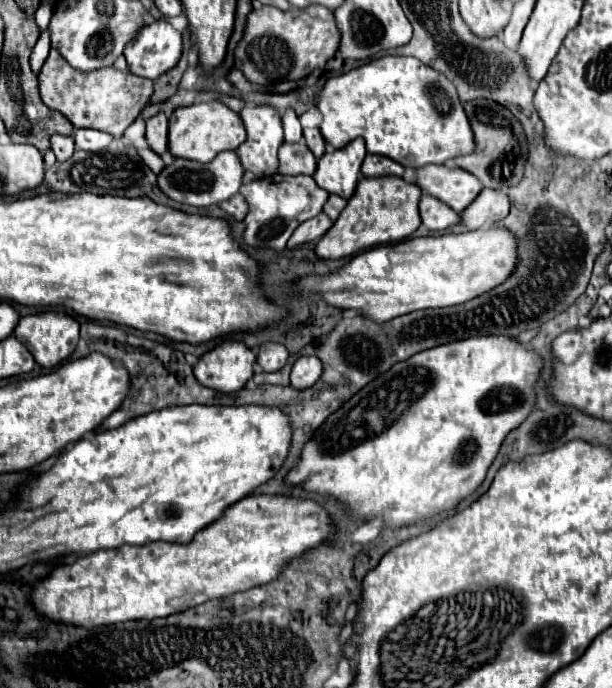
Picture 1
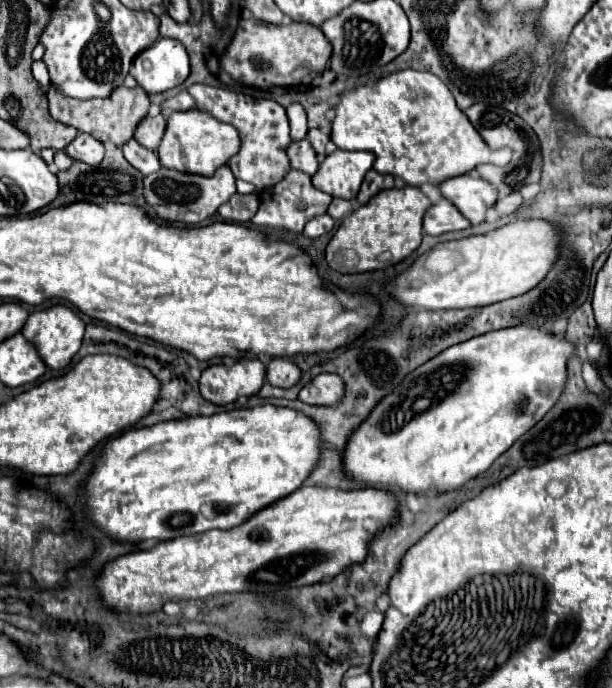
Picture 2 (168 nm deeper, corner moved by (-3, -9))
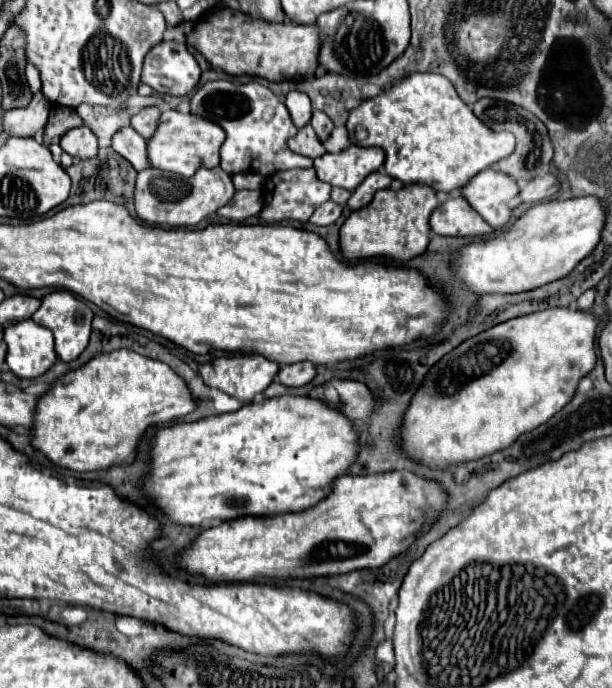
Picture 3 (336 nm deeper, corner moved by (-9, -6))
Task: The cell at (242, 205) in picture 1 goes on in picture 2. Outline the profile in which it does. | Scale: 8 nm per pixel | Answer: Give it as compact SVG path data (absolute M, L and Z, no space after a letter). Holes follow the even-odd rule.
M233 194L231 200L219 208L219 214L227 222L243 224L243 222L249 222L255 216L257 206L259 206L259 196L257 194L247 194L247 196Z

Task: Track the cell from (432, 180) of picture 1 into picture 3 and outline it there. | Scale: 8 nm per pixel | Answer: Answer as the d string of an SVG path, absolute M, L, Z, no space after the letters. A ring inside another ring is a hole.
M485 169L475 175L463 189L469 205L495 229L501 229L511 219L511 201L517 197L519 187L515 179L495 171Z

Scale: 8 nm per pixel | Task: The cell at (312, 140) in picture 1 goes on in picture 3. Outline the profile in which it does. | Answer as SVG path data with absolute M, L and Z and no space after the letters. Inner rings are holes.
M313 111L313 117L311 117L311 127L315 129L317 137L321 141L325 141L333 129L333 121L323 113L323 111Z

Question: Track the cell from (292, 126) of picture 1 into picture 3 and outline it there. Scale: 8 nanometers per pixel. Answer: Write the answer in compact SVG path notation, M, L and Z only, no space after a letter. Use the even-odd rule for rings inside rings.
M289 91L285 95L285 107L289 109L289 115L291 115L297 129L301 129L309 123L309 119L311 119L311 101L305 93Z

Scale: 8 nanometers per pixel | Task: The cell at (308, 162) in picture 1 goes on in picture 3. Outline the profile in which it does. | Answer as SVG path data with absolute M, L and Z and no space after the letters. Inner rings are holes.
M311 125L299 129L297 135L291 137L291 141L287 141L287 147L293 149L293 153L299 153L299 155L305 155L305 157L311 157L311 159L325 153L325 147L319 141L319 137L315 135L315 131L311 129Z

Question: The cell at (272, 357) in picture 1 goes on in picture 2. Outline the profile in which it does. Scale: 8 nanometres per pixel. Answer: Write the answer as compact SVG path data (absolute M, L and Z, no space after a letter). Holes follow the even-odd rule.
M273 358L267 366L267 380L273 386L289 388L301 378L301 370L289 358Z

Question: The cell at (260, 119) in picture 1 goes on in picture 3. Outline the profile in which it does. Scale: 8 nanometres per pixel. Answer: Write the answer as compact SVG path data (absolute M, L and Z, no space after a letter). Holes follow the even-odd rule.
M209 81L191 97L191 113L207 117L209 121L223 127L227 139L221 147L221 167L225 173L257 173L263 163L271 163L277 171L295 167L313 167L313 159L293 153L287 147L287 139L295 135L287 107L261 83L231 83L231 81Z

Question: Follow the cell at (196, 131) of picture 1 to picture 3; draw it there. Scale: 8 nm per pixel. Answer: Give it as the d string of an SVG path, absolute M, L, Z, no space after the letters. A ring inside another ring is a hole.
M163 95L163 103L157 107L161 111L159 125L153 137L147 141L147 159L151 167L181 177L191 177L199 167L213 169L219 165L219 149L225 141L225 133L217 123L193 115L188 96Z

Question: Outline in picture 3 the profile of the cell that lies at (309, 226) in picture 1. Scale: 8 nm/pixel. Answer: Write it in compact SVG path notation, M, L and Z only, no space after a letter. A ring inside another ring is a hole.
M327 201L327 203L323 203L315 209L309 223L313 223L313 225L331 225L339 219L339 215L341 215L341 205L335 205L333 201Z

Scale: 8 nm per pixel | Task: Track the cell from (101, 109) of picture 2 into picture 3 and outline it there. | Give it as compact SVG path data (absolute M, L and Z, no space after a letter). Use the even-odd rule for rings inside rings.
M79 105L77 113L85 121L85 125L101 139L109 141L121 127L129 125L129 113L115 107L91 107L91 105Z

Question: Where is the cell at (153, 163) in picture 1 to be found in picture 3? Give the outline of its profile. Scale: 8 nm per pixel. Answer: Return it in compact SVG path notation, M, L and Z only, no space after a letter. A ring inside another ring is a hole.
M133 127L119 129L119 133L115 133L115 137L111 139L111 147L121 157L125 157L137 171L149 167L149 161L147 161L147 141Z

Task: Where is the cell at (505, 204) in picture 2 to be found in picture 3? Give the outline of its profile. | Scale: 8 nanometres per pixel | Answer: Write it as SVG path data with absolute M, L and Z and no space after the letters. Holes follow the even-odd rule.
M545 173L541 177L531 179L519 193L519 201L523 203L535 203L553 197L559 191L559 179L551 173Z

